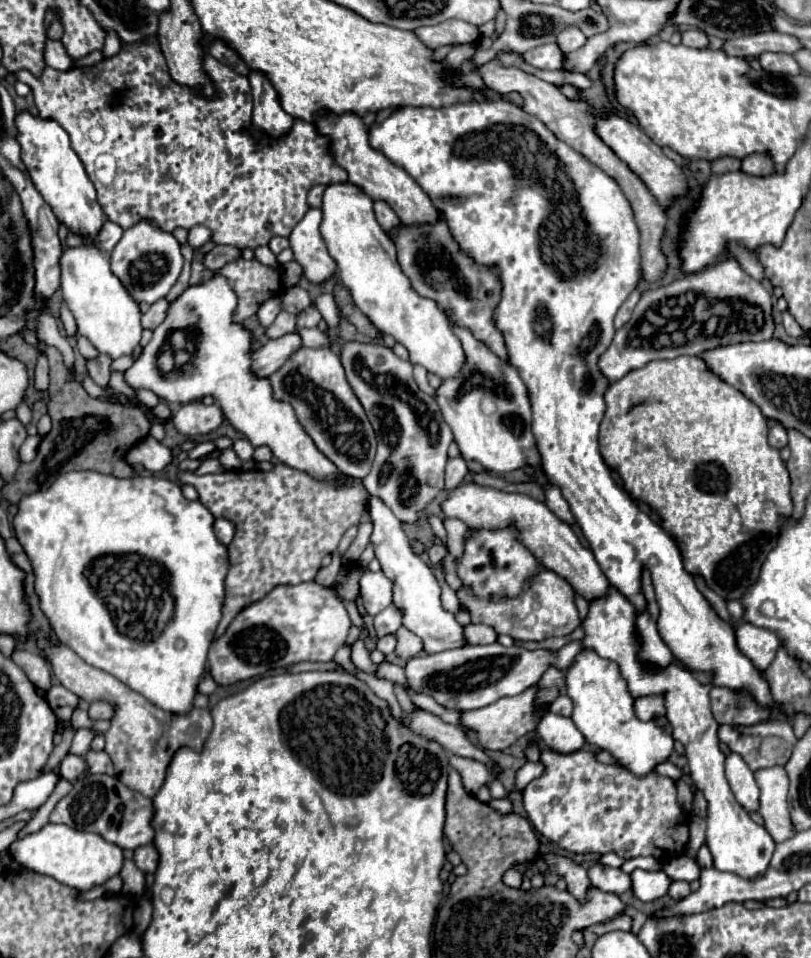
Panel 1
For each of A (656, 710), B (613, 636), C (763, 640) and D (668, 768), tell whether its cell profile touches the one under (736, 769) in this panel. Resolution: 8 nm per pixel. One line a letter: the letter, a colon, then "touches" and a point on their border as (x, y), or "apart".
A: apart
B: touches (730, 787)
C: apart
D: apart

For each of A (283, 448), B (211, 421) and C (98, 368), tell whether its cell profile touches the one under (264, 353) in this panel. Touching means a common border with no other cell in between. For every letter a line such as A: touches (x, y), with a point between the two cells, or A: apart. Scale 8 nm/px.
A: touches (254, 371)
B: apart
C: apart

